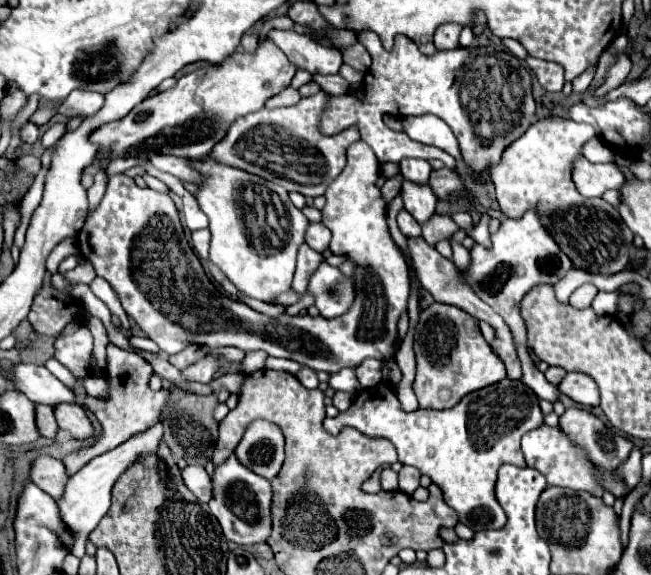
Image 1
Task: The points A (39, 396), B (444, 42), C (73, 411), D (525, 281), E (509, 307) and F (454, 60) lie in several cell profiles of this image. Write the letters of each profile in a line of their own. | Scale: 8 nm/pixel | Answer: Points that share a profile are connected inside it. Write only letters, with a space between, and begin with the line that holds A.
A
B
C
D E
F

